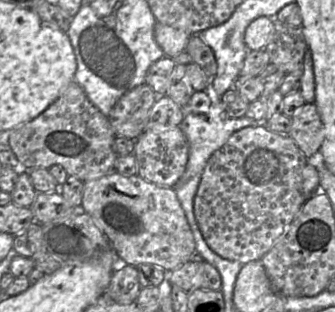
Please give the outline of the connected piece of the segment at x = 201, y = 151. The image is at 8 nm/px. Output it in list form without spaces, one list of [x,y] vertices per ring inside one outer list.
[[[212,81],[204,91],[208,93],[212,100],[209,111],[206,114],[185,113],[184,119],[179,125],[187,139],[189,154],[185,172],[175,187],[180,187],[196,175],[202,175],[210,157],[227,142],[234,132],[246,127],[266,125],[264,120],[256,121],[247,117],[228,117],[224,111],[224,105],[221,103],[220,97],[218,97],[212,89]]]

